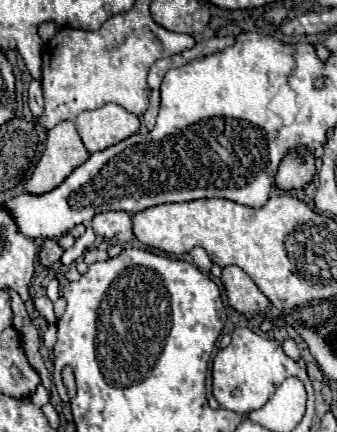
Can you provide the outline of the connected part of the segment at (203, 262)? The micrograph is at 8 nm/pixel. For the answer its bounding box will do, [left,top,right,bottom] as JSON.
[189,248,211,274]

